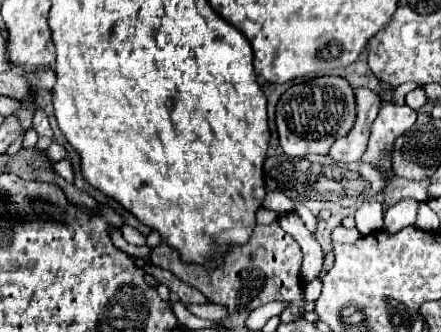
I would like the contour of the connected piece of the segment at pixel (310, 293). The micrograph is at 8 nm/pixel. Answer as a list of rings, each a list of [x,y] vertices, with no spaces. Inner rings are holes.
[[[317,277],[317,279],[313,279],[309,285],[303,287],[303,301],[305,301],[305,303],[315,301],[315,299],[319,297],[319,293],[321,293],[321,279]]]

